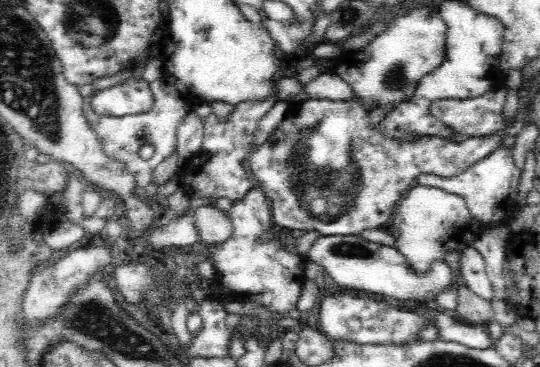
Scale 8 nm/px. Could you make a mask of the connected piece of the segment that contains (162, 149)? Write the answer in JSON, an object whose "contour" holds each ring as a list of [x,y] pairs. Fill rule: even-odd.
{"contour":[[[127,71],[120,72],[120,74],[116,74],[116,76],[110,76],[110,78],[98,78],[98,80],[94,80],[91,94],[83,98],[82,114],[90,130],[93,130],[96,136],[98,136],[98,139],[100,139],[100,142],[102,142],[102,147],[104,147],[104,151],[106,151],[106,156],[124,161],[128,170],[130,170],[136,178],[135,185],[137,189],[144,190],[152,180],[154,169],[176,149],[176,133],[179,122],[184,118],[191,107],[184,96],[163,76],[151,82],[149,86],[153,96],[153,103],[145,113],[117,117],[96,114],[91,107],[92,98],[101,90],[124,84],[124,82],[129,80],[129,75],[130,72]],[[142,142],[150,144],[150,146],[154,148],[152,157],[149,158],[149,160],[142,159],[138,153],[140,152]]]}

